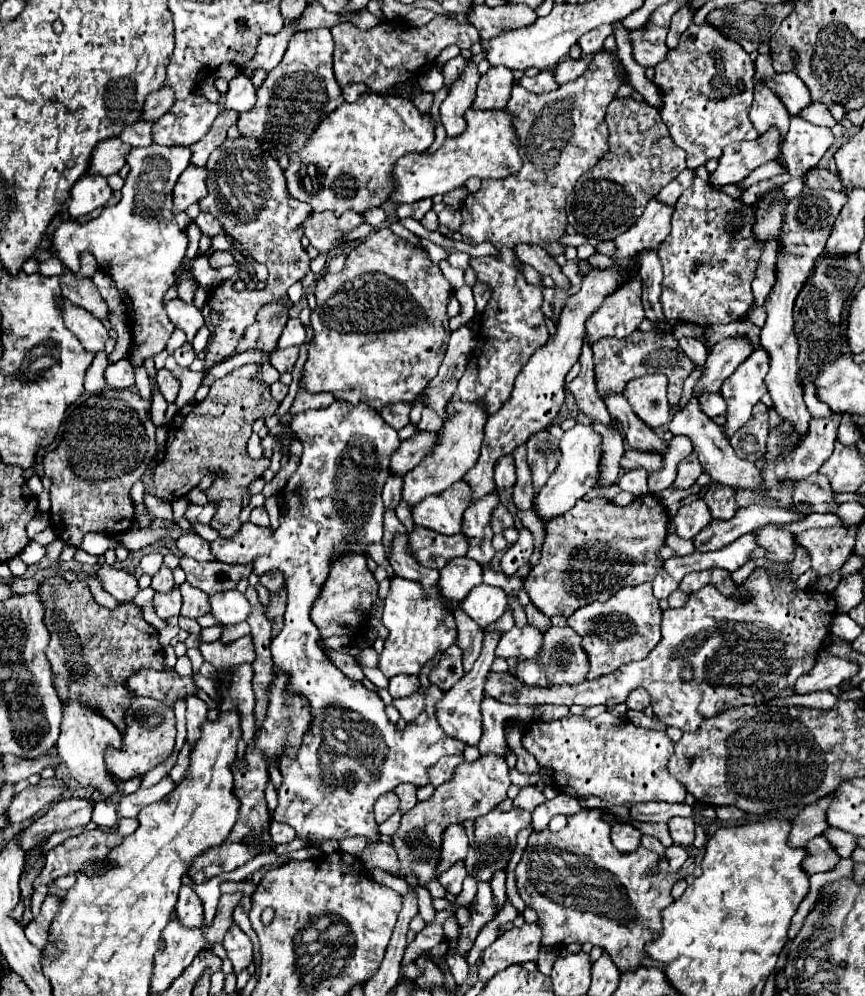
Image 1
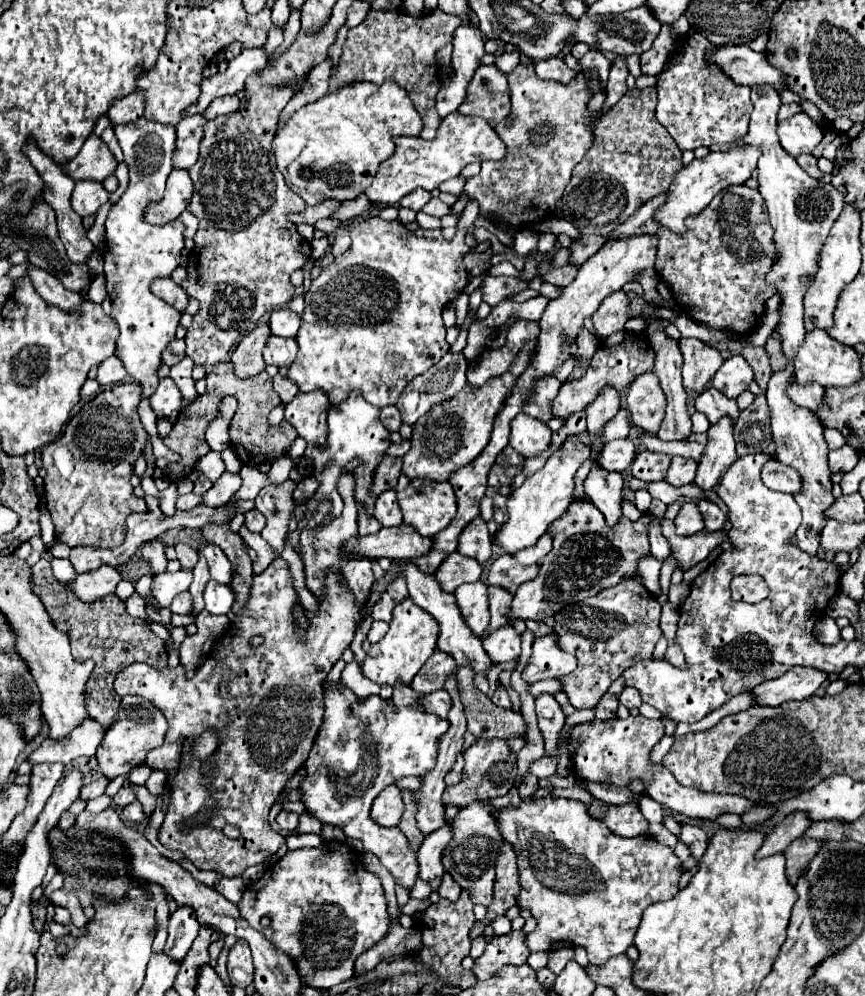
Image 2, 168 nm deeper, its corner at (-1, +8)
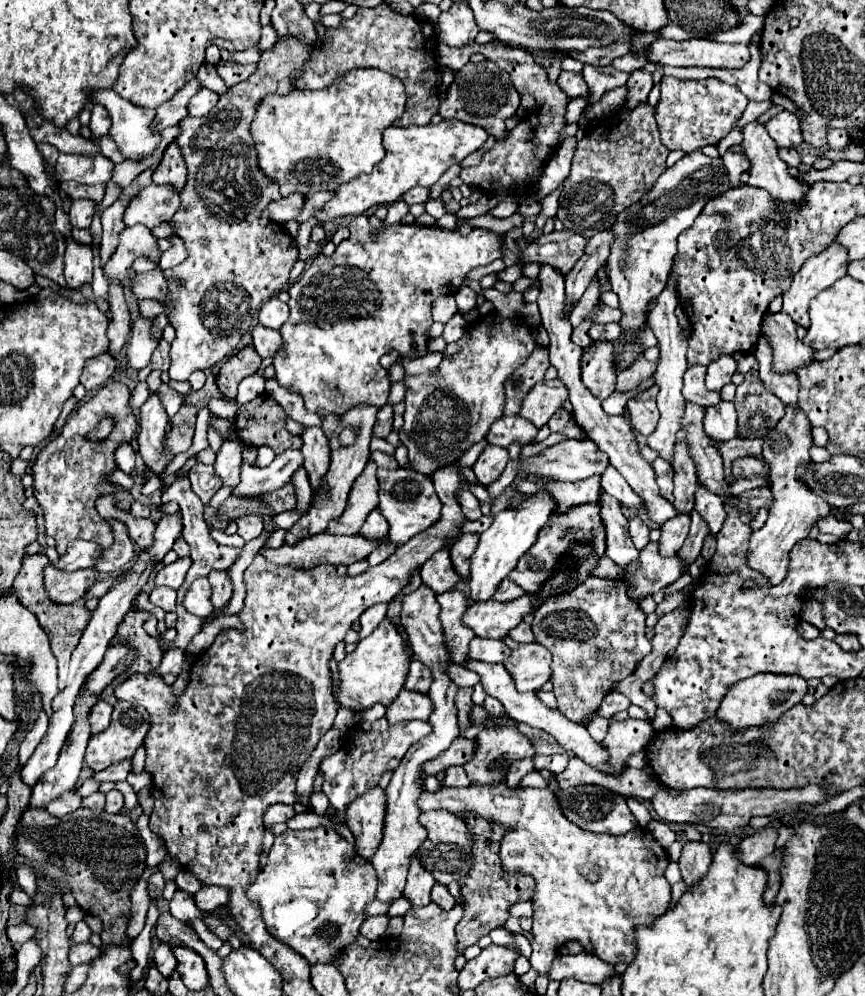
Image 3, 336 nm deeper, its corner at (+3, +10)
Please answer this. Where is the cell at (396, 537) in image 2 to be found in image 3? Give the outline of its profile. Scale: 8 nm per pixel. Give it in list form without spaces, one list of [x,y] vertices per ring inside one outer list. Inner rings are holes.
[[[319,534],[319,536],[311,536],[307,540],[301,540],[299,544],[295,546],[289,546],[289,544],[283,544],[281,548],[277,550],[259,550],[259,554],[263,554],[267,560],[271,560],[273,564],[299,564],[299,566],[307,566],[307,568],[313,568],[313,566],[319,566],[319,564],[353,564],[353,562],[359,562],[359,560],[365,560],[375,548],[379,548],[381,544],[385,544],[389,540],[369,540],[361,534],[355,534],[355,536],[339,536],[339,534]]]

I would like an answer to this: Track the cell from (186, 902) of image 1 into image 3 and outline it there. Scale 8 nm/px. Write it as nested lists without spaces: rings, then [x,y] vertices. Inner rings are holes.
[[[161,942],[159,948],[153,952],[153,958],[155,958],[155,964],[157,964],[157,968],[159,968],[159,972],[161,972],[163,976],[169,978],[169,976],[175,972],[175,968],[177,968],[177,958],[175,958],[175,954],[173,954],[173,946],[171,946],[171,944]]]

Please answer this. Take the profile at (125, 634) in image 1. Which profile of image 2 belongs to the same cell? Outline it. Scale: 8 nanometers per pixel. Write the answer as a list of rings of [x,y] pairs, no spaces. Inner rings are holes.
[[[39,560],[35,566],[31,566],[31,582],[33,582],[35,594],[39,594],[55,626],[69,636],[75,662],[81,662],[87,658],[95,660],[95,670],[87,682],[87,712],[91,718],[95,718],[97,722],[103,722],[103,726],[109,728],[121,702],[121,696],[117,696],[113,690],[115,676],[125,666],[135,662],[145,662],[157,670],[167,668],[167,648],[163,640],[151,632],[149,622],[145,618],[129,616],[125,610],[125,604],[113,594],[107,598],[95,600],[91,604],[85,604],[79,598],[75,598],[75,594],[67,586],[55,580],[51,572],[51,564],[47,560]]]

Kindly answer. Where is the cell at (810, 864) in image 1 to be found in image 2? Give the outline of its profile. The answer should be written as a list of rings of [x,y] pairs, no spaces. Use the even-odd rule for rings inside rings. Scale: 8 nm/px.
[[[797,838],[795,842],[791,842],[791,846],[787,846],[787,850],[783,852],[787,866],[785,866],[785,874],[789,884],[797,882],[799,870],[805,868],[809,864],[809,860],[819,852],[819,842],[811,840],[811,838]]]

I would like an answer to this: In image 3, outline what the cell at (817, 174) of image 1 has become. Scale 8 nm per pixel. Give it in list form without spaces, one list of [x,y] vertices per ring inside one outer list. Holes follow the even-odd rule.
[[[795,148],[781,150],[781,152],[779,152],[779,156],[781,156],[781,160],[785,160],[791,168],[799,168],[799,166],[801,166],[801,156],[799,156],[799,152],[797,152]]]

